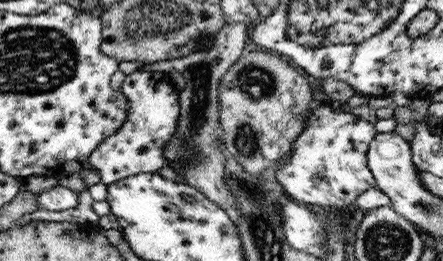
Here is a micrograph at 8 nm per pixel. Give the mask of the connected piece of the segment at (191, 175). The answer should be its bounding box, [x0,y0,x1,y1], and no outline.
[138,23,250,210]

